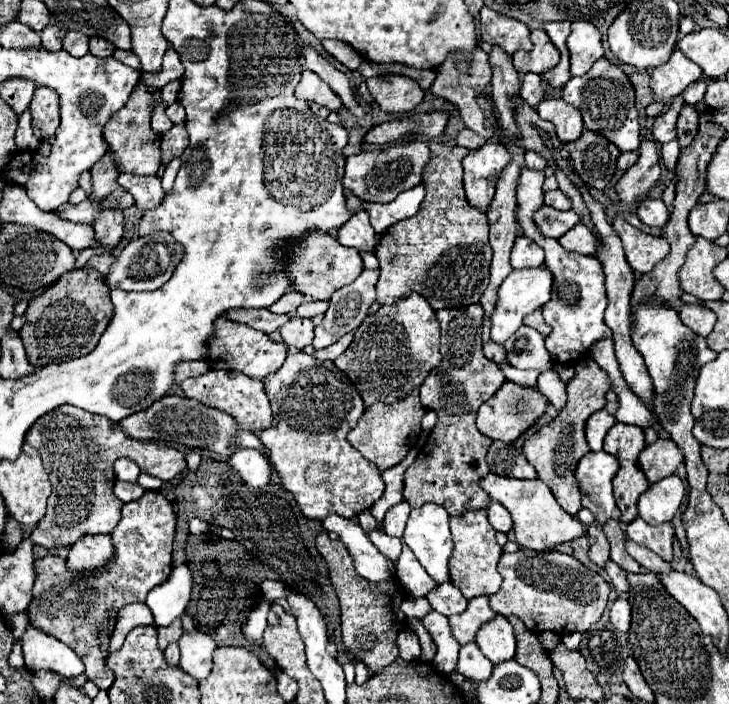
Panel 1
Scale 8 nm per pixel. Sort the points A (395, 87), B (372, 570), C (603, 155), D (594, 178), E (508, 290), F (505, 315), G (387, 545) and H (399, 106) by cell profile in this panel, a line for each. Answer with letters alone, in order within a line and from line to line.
A H
B
C D
E F
G

